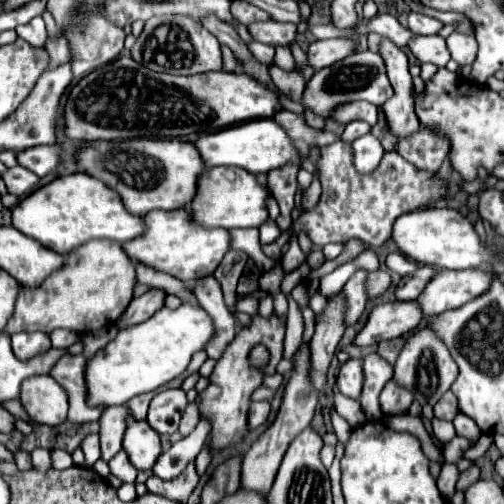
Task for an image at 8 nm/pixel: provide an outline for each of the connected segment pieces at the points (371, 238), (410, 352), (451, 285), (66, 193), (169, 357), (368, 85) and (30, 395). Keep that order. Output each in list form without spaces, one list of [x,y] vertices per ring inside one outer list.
[[[336,142],[320,150],[316,168],[322,184],[322,198],[310,212],[302,212],[298,226],[308,230],[310,240],[318,246],[326,246],[330,242],[346,244],[352,238],[358,238],[370,246],[382,246],[390,240],[390,232],[398,216],[428,208],[448,194],[444,178],[436,172],[422,172],[414,168],[396,152],[386,152],[378,170],[364,176],[358,174],[352,164],[350,144]]]
[[[422,328],[408,338],[404,350],[400,352],[400,356],[394,364],[394,378],[392,380],[400,388],[410,390],[414,394],[414,400],[420,402],[422,406],[424,404],[434,406],[444,396],[444,392],[450,390],[456,376],[458,376],[456,362],[450,358],[450,352],[442,344],[442,340],[438,340],[430,330]]]
[[[436,270],[434,278],[418,298],[418,304],[424,316],[456,310],[488,292],[492,282],[494,274],[484,270]]]
[[[84,172],[56,178],[22,198],[12,210],[12,226],[58,254],[68,254],[94,238],[110,238],[124,244],[146,232],[144,220],[124,208],[118,192]]]
[[[182,304],[176,310],[160,308],[150,320],[120,330],[118,336],[108,342],[86,366],[86,386],[90,390],[88,404],[126,404],[130,398],[156,390],[162,384],[168,384],[172,378],[180,376],[192,356],[200,350],[206,350],[206,342],[210,342],[216,334],[214,320],[210,314],[192,304]]]
[[[354,52],[350,56],[346,56],[344,60],[318,70],[310,82],[306,84],[306,90],[300,98],[300,104],[304,110],[312,110],[316,116],[322,118],[330,118],[332,112],[348,102],[356,102],[356,100],[366,100],[370,104],[376,104],[378,108],[384,106],[384,102],[392,96],[392,86],[388,82],[386,76],[386,66],[380,54],[376,52]]]
[[[32,376],[22,384],[20,396],[26,412],[38,424],[58,426],[68,420],[66,390],[52,376]]]

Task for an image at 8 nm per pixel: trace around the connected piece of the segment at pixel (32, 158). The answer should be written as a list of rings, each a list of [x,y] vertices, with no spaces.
[[[34,146],[34,148],[18,152],[16,156],[18,156],[20,166],[32,170],[34,174],[38,174],[42,178],[58,166],[62,148],[60,146]]]

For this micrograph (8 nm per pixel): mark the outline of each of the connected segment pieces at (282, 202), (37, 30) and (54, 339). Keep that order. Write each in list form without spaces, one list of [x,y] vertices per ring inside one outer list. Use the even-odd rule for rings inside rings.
[[[286,164],[278,170],[268,172],[268,188],[270,188],[272,196],[276,198],[276,202],[280,206],[280,216],[278,216],[276,222],[282,230],[288,230],[288,226],[292,222],[290,214],[292,214],[294,200],[296,200],[296,190],[298,190],[296,172],[298,172],[296,164]]]
[[[42,16],[30,20],[24,26],[18,26],[16,28],[16,34],[18,34],[18,38],[26,40],[30,46],[42,46],[44,40],[46,40],[46,28],[44,28]]]
[[[54,330],[54,332],[50,332],[52,346],[60,348],[60,350],[66,350],[68,346],[72,346],[78,340],[80,340],[80,336],[76,332],[70,332],[70,330]]]

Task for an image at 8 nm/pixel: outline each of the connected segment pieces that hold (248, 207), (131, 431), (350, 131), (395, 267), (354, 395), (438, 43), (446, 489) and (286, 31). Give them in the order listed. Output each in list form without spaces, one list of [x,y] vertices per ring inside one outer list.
[[[216,166],[208,168],[198,180],[196,198],[190,204],[190,212],[194,222],[214,228],[258,228],[268,220],[268,198],[270,192],[262,186],[252,172],[244,168],[230,168],[230,166]]]
[[[132,414],[126,416],[126,432],[124,432],[122,446],[130,462],[138,470],[152,468],[162,452],[158,432],[154,432],[150,424],[146,424],[146,420],[134,420]]]
[[[356,120],[356,122],[346,124],[346,130],[344,130],[342,138],[350,142],[350,140],[356,140],[358,136],[368,134],[368,132],[370,132],[370,124],[366,124],[366,122],[362,122],[362,120]]]
[[[400,252],[388,254],[388,258],[386,258],[386,266],[388,266],[390,272],[396,272],[396,274],[400,274],[400,276],[408,276],[408,274],[412,274],[412,272],[418,270],[418,264],[406,260]]]
[[[350,358],[348,362],[344,362],[340,366],[340,374],[338,374],[338,390],[352,398],[352,400],[358,400],[360,398],[360,390],[362,390],[362,382],[364,382],[364,376],[362,376],[362,362],[358,358]]]
[[[414,36],[408,42],[410,52],[420,60],[420,62],[430,62],[436,64],[438,68],[446,66],[450,60],[450,52],[446,48],[446,42],[442,36]]]
[[[442,464],[442,470],[440,470],[440,476],[438,476],[438,490],[440,494],[450,500],[452,494],[456,492],[456,480],[458,480],[458,470],[454,464]]]
[[[252,22],[248,24],[248,32],[254,40],[270,44],[270,46],[288,46],[296,38],[296,26],[294,24],[282,24],[282,22]]]

